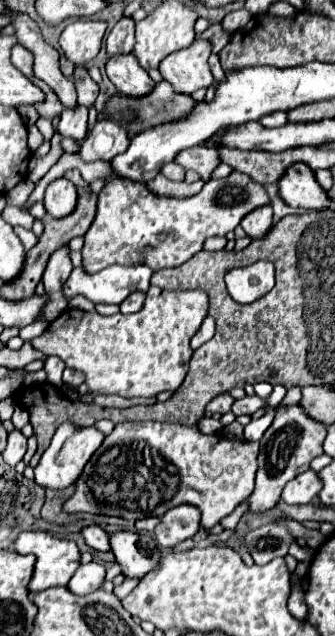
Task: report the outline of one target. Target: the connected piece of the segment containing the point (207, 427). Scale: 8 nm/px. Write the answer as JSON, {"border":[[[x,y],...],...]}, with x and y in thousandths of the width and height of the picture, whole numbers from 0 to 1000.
{"border":[[[603,657],[591,664],[591,676],[609,679],[609,682],[657,682],[663,679],[663,667],[651,660],[633,660],[633,657]]]}

